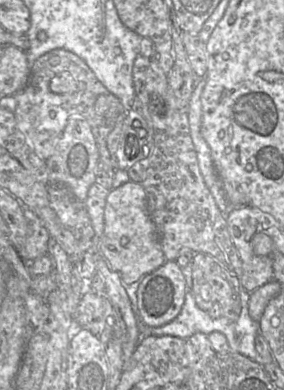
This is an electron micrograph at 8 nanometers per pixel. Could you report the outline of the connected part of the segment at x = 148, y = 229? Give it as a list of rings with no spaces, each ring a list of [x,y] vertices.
[[[129,180],[108,190],[104,232],[97,239],[97,249],[127,287],[136,287],[144,276],[167,261],[158,243],[155,226],[148,211],[146,193],[140,183]]]

